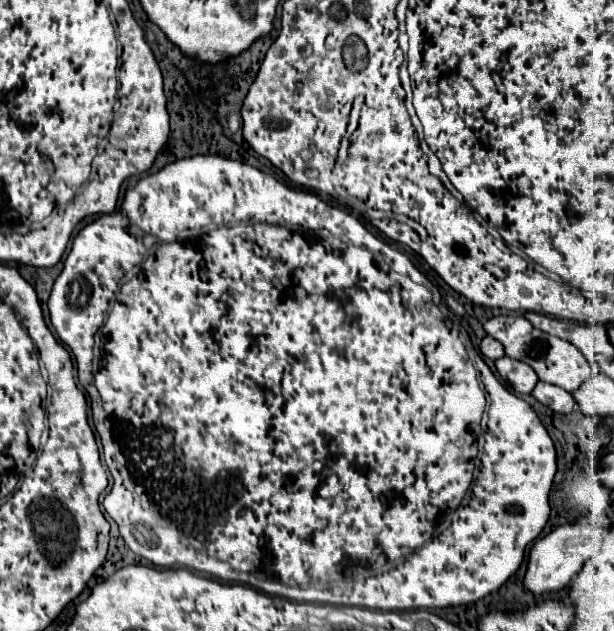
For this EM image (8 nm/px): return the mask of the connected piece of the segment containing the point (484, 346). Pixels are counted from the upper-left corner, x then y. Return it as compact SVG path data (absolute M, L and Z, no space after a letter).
M485 336L485 338L481 340L479 350L481 350L481 354L483 354L483 356L487 356L489 360L499 360L499 358L503 358L503 356L505 356L503 346L501 346L495 338L491 338L491 336Z

